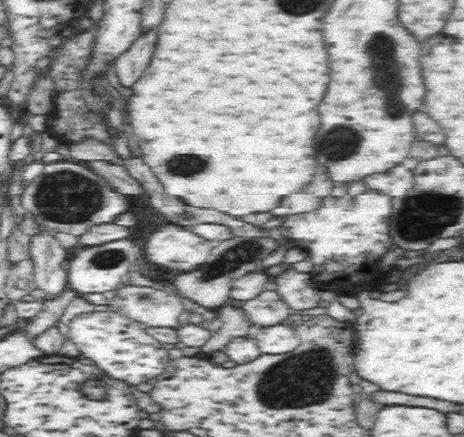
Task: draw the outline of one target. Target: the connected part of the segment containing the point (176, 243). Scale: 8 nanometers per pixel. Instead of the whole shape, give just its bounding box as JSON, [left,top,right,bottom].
[142,225,214,273]

